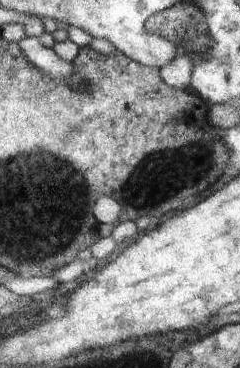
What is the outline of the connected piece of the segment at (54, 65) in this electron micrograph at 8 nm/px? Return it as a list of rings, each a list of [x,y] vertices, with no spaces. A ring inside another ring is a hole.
[[[25,37],[19,45],[25,57],[35,65],[35,68],[41,69],[41,73],[47,73],[47,77],[66,83],[66,79],[73,73],[73,62],[61,59],[53,48],[43,47],[37,38]]]

